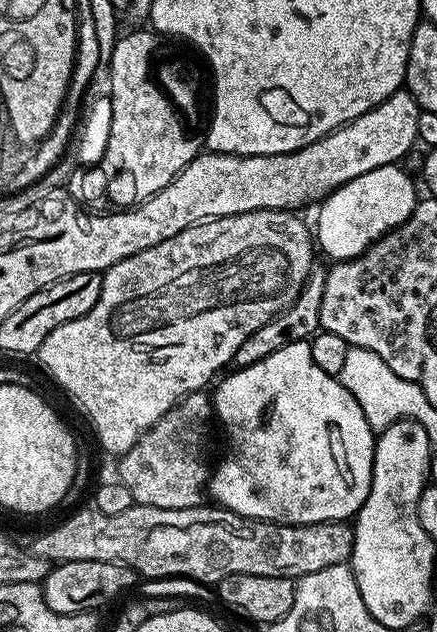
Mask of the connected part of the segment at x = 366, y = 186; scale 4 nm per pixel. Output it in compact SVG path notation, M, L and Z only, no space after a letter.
M391 164L359 175L337 188L320 202L315 225L315 245L330 257L330 262L350 261L371 248L383 235L398 229L417 206L419 194L410 174L400 164Z

